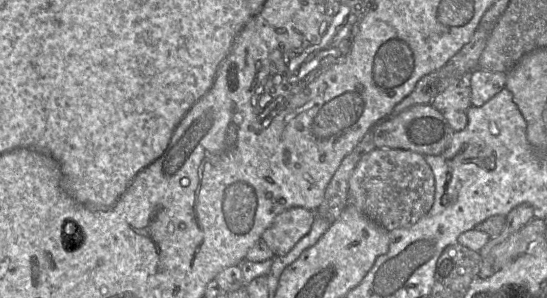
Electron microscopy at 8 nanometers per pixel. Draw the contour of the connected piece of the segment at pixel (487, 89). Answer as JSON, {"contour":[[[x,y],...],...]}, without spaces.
{"contour":[[[479,68],[472,70],[466,78],[471,89],[472,106],[480,107],[500,92],[506,86],[506,75]]]}

